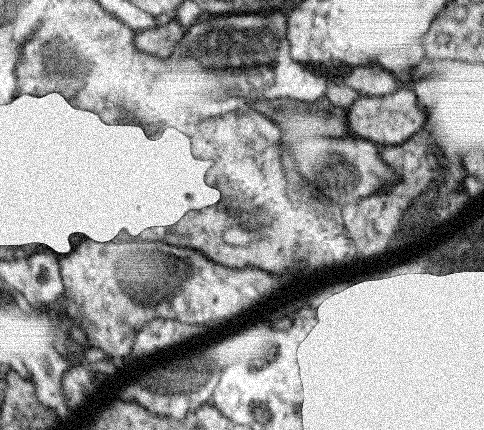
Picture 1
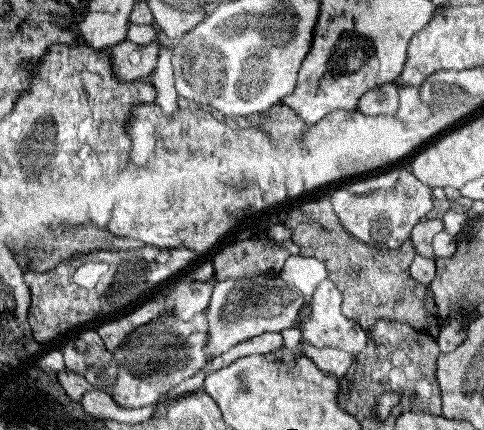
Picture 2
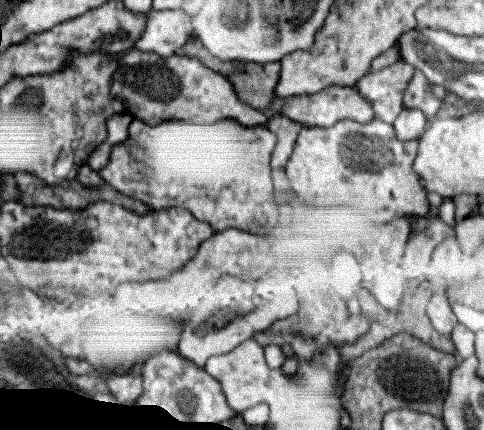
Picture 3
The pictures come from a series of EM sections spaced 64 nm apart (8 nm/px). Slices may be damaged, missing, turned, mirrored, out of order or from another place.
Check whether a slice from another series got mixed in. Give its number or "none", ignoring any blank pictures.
none

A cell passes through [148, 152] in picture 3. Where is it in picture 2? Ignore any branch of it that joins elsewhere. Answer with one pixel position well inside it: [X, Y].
[213, 203]

